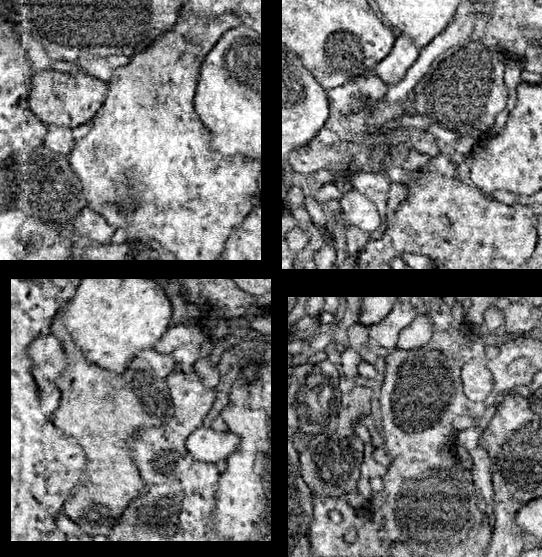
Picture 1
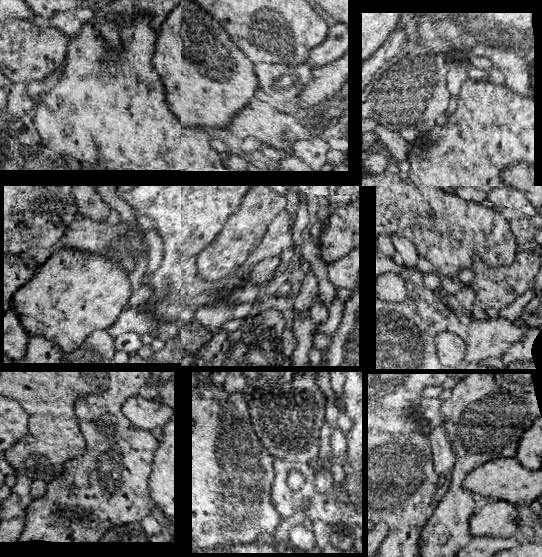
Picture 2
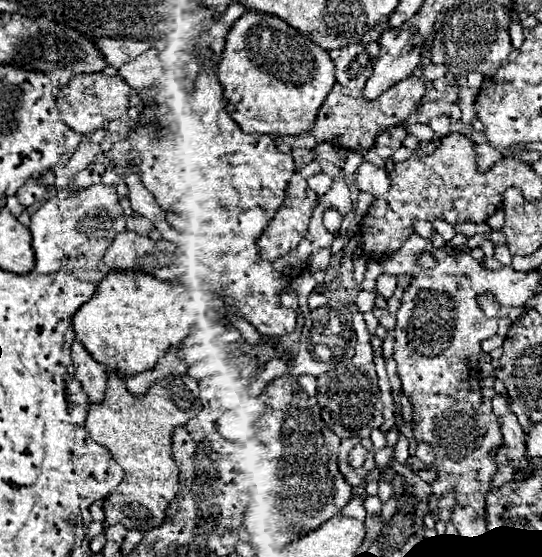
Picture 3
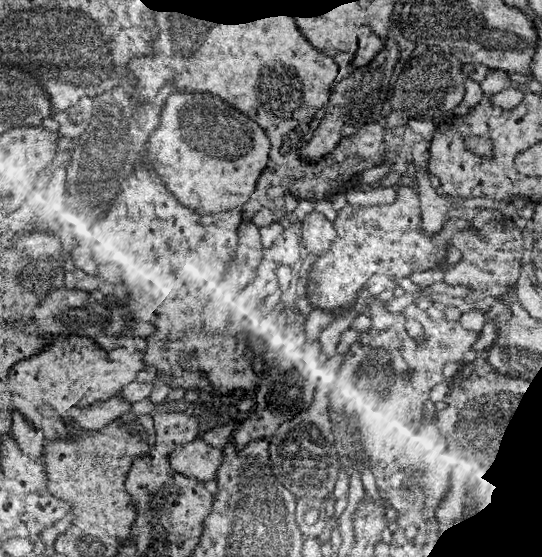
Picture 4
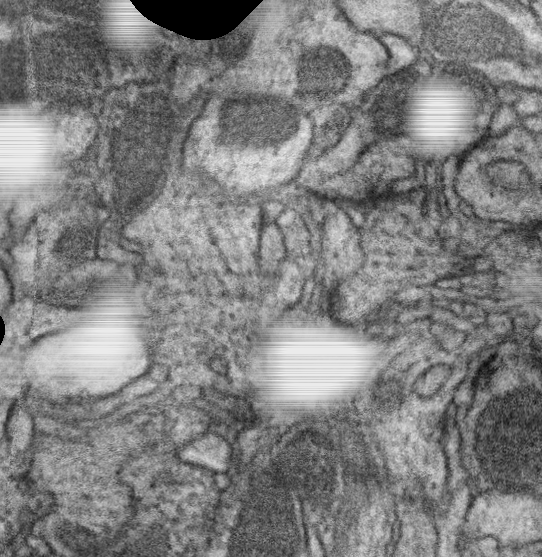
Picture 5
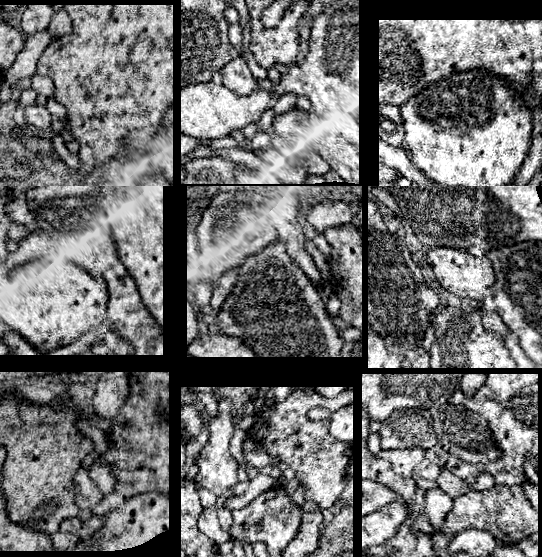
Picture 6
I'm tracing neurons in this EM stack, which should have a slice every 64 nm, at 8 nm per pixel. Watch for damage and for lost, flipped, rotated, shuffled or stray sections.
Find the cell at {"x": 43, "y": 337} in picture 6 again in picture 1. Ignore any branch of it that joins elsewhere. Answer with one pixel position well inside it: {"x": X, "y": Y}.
{"x": 117, "y": 311}

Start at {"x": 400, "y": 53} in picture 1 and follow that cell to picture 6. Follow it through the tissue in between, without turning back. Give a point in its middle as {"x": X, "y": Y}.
{"x": 470, "y": 381}

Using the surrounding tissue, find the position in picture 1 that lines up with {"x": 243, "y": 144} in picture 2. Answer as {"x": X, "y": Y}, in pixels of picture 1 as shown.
{"x": 305, "y": 183}

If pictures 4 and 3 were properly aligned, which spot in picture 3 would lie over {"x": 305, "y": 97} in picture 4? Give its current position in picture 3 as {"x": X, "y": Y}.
{"x": 368, "y": 24}

